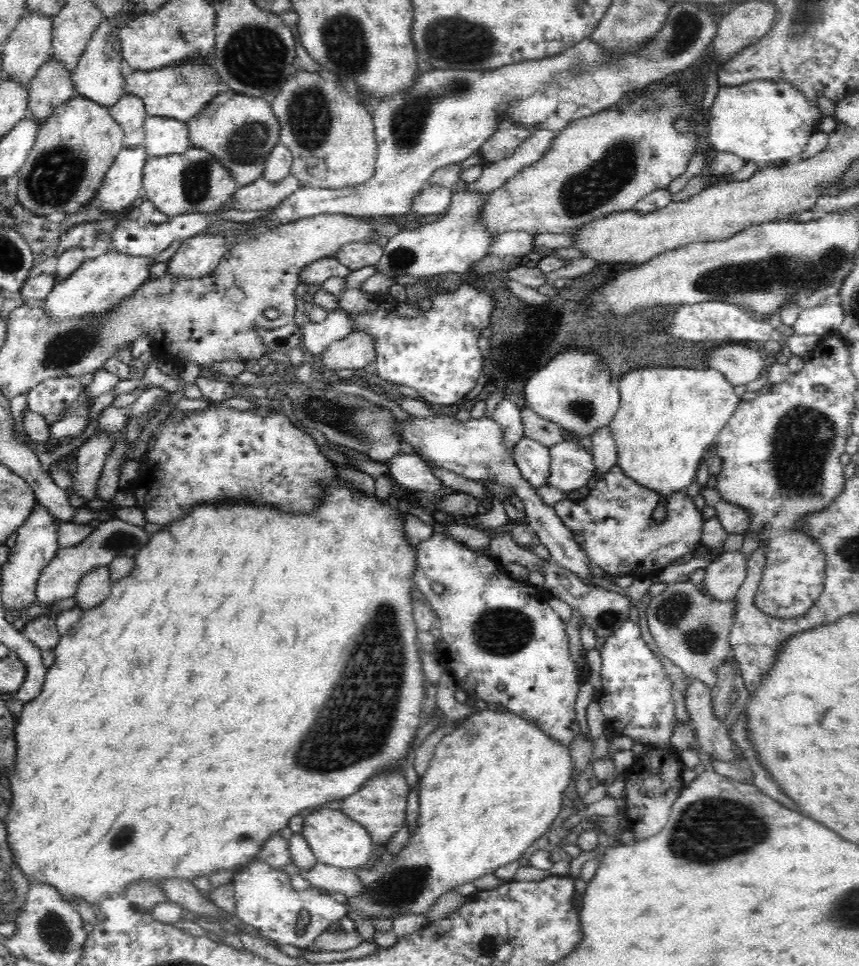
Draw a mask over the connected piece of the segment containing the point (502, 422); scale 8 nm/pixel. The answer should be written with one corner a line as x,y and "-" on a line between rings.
501,400
491,416
503,429
507,448
513,449
524,436
524,426
520,416
520,408
511,400

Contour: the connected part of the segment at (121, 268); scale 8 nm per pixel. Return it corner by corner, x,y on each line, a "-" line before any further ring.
106,251
94,260
86,260
62,282
54,285
44,299
44,306
52,318
77,319
84,315
103,315
115,307
150,278
150,268
156,264
156,255
131,255
123,251

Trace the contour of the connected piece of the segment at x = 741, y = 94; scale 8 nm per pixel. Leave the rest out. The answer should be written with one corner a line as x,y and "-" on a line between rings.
775,81
719,87
709,103
708,137
703,138
702,148
705,147
711,157
718,152
733,152
759,167
800,161
808,139
819,131
819,120
824,117
816,104
809,104
791,85

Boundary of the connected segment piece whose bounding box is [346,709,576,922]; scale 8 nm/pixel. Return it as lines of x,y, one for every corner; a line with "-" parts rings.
483,709
482,712
474,716
470,716
458,730
454,730
444,735
439,743
435,746
433,759
429,762
423,776
419,780
419,816
417,827
410,831
410,838
397,856
385,855
381,857
379,862
373,866
362,866
362,870
356,872
358,878
362,880
362,884
366,887
366,894
358,894
358,897
348,897
350,913
358,914
363,920
370,921
371,919
392,919
398,914
422,914
426,916
426,912
438,902
438,898
442,894
452,891
455,886
472,882
476,877
490,874
500,866
504,866
509,862
518,860
520,855
529,847
535,840
546,834
546,831
552,822
556,820
558,812
562,808
564,802
564,792
570,786
570,782
576,778
576,766
574,759
571,757
570,746
568,744
559,743
546,733
542,724
538,720
528,719
526,716
516,716
515,711
502,712
498,709
492,712
490,709

